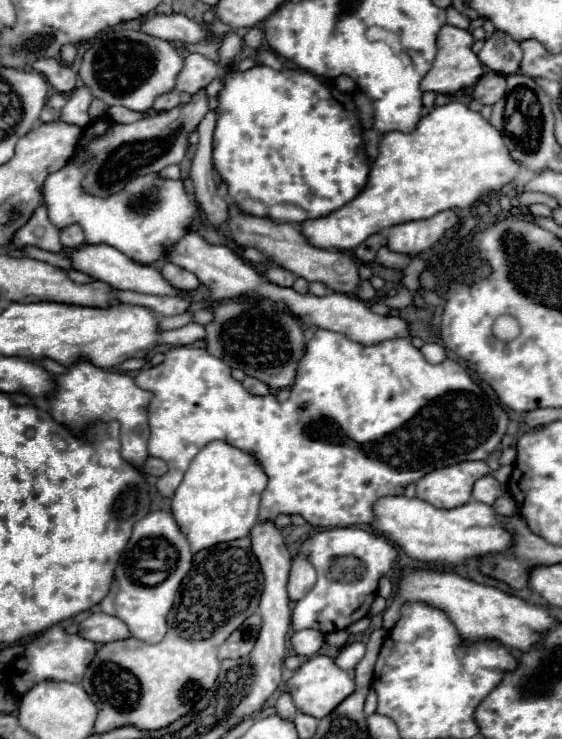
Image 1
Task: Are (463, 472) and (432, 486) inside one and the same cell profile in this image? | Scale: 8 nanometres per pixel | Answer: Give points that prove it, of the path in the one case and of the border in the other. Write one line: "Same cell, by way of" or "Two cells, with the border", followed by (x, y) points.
Same cell, by way of (450, 484)

